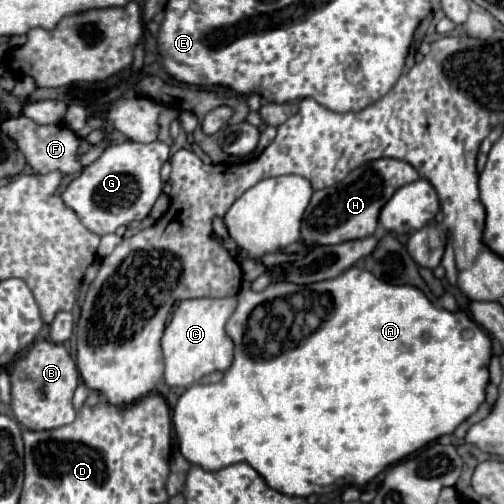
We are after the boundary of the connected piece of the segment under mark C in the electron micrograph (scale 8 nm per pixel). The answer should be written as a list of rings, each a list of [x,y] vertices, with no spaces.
[[[237,297],[185,299],[175,305],[169,325],[161,337],[165,357],[165,383],[169,387],[189,387],[213,371],[227,371],[233,361],[233,341],[225,335],[225,323],[233,315]]]

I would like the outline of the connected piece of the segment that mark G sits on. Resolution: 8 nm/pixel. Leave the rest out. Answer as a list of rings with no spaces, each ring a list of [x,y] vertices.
[[[125,141],[111,145],[101,153],[101,157],[83,169],[71,185],[63,191],[63,201],[79,215],[83,225],[97,235],[115,233],[117,227],[129,225],[135,219],[145,219],[155,205],[163,185],[159,171],[165,161],[169,161],[169,145],[153,141],[149,145]]]

